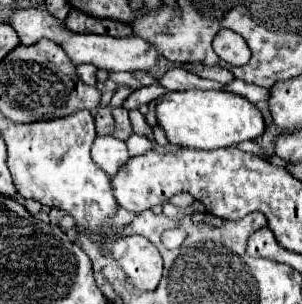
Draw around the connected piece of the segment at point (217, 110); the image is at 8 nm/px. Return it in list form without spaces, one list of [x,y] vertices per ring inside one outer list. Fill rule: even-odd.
[[[226,90],[168,92],[158,100],[156,118],[158,124],[164,128],[170,144],[196,150],[218,150],[236,146],[264,134],[262,112],[248,98]]]

